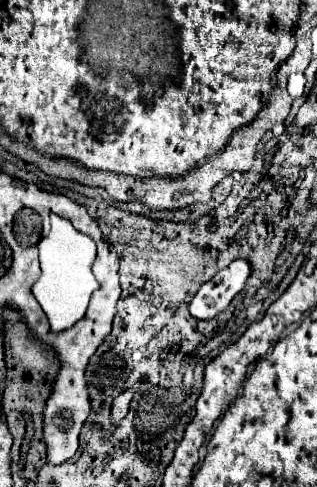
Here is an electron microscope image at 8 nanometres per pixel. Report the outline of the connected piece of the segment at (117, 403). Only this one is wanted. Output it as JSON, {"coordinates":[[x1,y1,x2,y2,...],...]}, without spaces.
{"coordinates":[[128,388,118,396,120,400,114,400,114,404,112,404,112,420,114,422,120,422,128,414,128,408,130,408,130,402,132,402,134,394,136,394,136,390]]}

